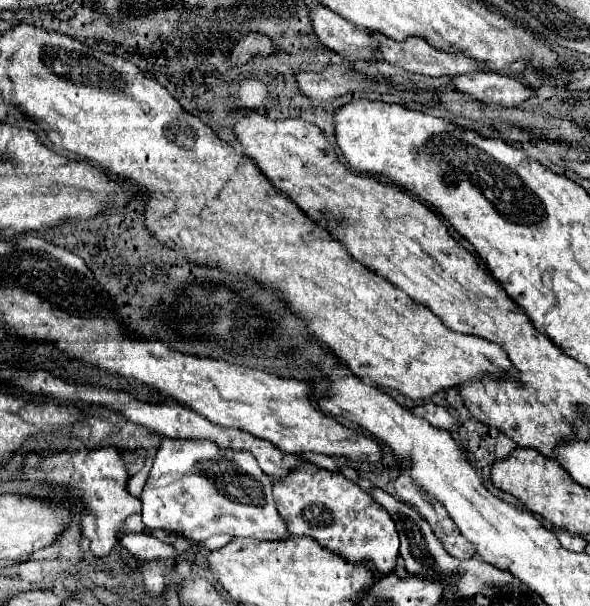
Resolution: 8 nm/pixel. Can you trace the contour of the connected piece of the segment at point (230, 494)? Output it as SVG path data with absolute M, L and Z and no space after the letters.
M163 439L147 485L141 493L143 503L143 525L149 529L167 529L189 541L205 541L213 535L233 535L233 537L255 537L261 541L283 541L291 537L287 523L281 519L273 495L271 479L259 469L257 461L251 459L247 451L221 449L211 441L179 441Z

